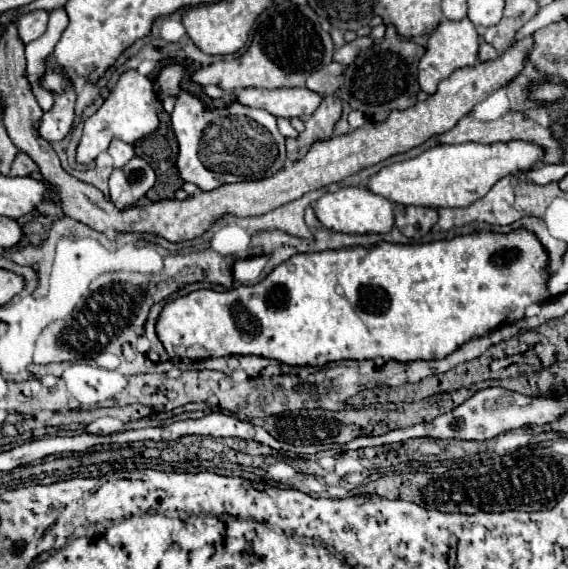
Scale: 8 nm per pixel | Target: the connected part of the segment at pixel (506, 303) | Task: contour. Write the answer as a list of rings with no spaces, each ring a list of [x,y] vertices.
[[[514,229],[510,233],[492,233],[492,231],[480,231],[472,235],[456,235],[450,241],[432,241],[432,243],[412,243],[412,245],[396,245],[396,243],[381,242],[370,247],[350,247],[350,249],[338,249],[338,251],[320,251],[320,253],[298,253],[290,257],[288,261],[274,267],[266,279],[262,279],[256,285],[238,285],[228,291],[212,291],[212,289],[198,289],[184,297],[178,297],[170,301],[164,311],[160,313],[156,331],[158,339],[162,341],[164,349],[172,359],[206,359],[206,357],[226,357],[226,355],[256,355],[266,359],[276,359],[284,365],[310,365],[310,367],[322,367],[332,361],[342,359],[396,359],[400,357],[402,363],[406,361],[418,361],[418,359],[444,359],[446,355],[454,353],[462,343],[488,335],[492,329],[504,325],[504,323],[516,323],[524,317],[524,311],[528,305],[540,305],[548,301],[552,295],[548,293],[548,251],[542,247],[542,243],[536,239],[536,235],[528,229]]]

